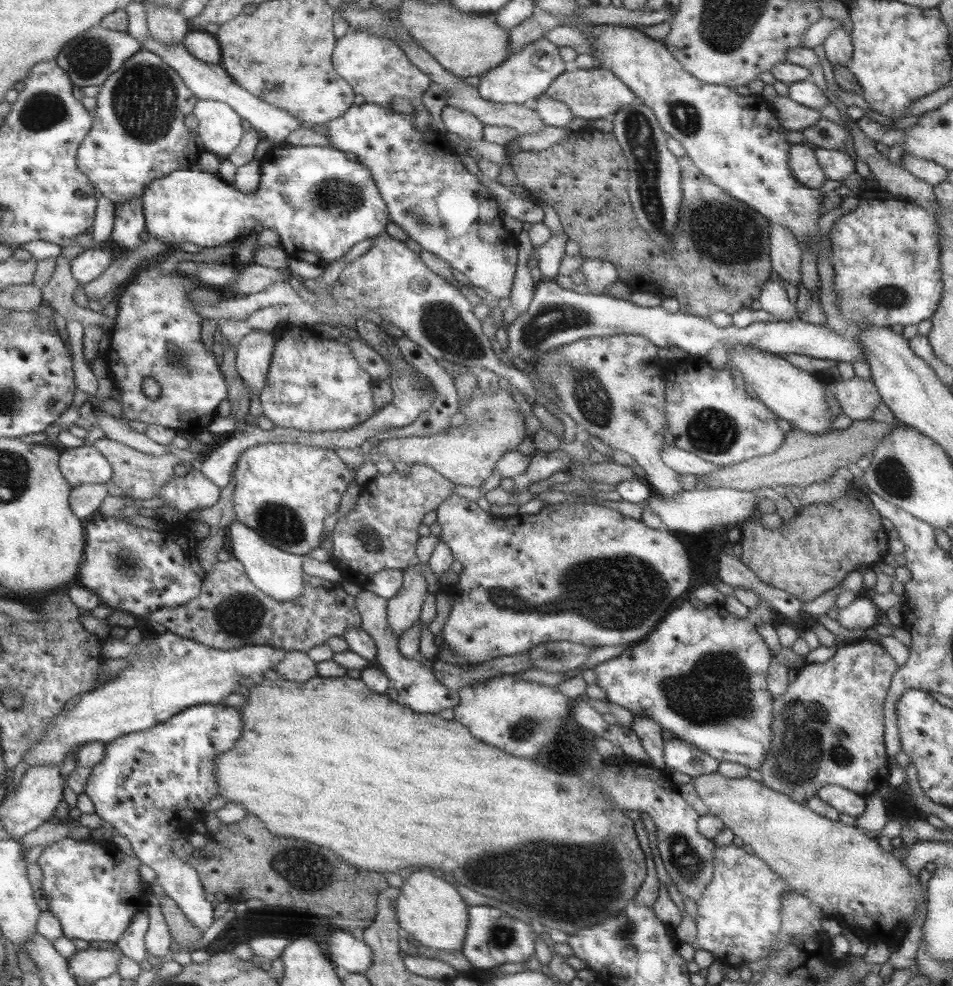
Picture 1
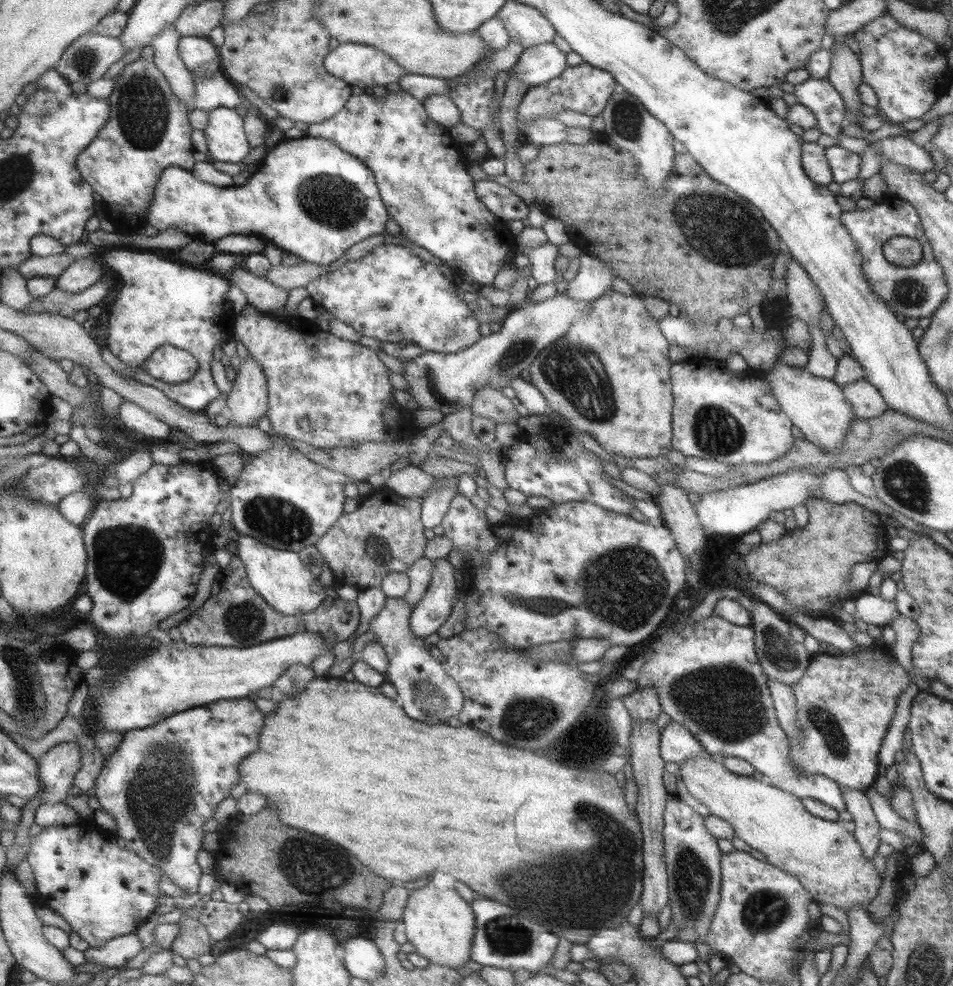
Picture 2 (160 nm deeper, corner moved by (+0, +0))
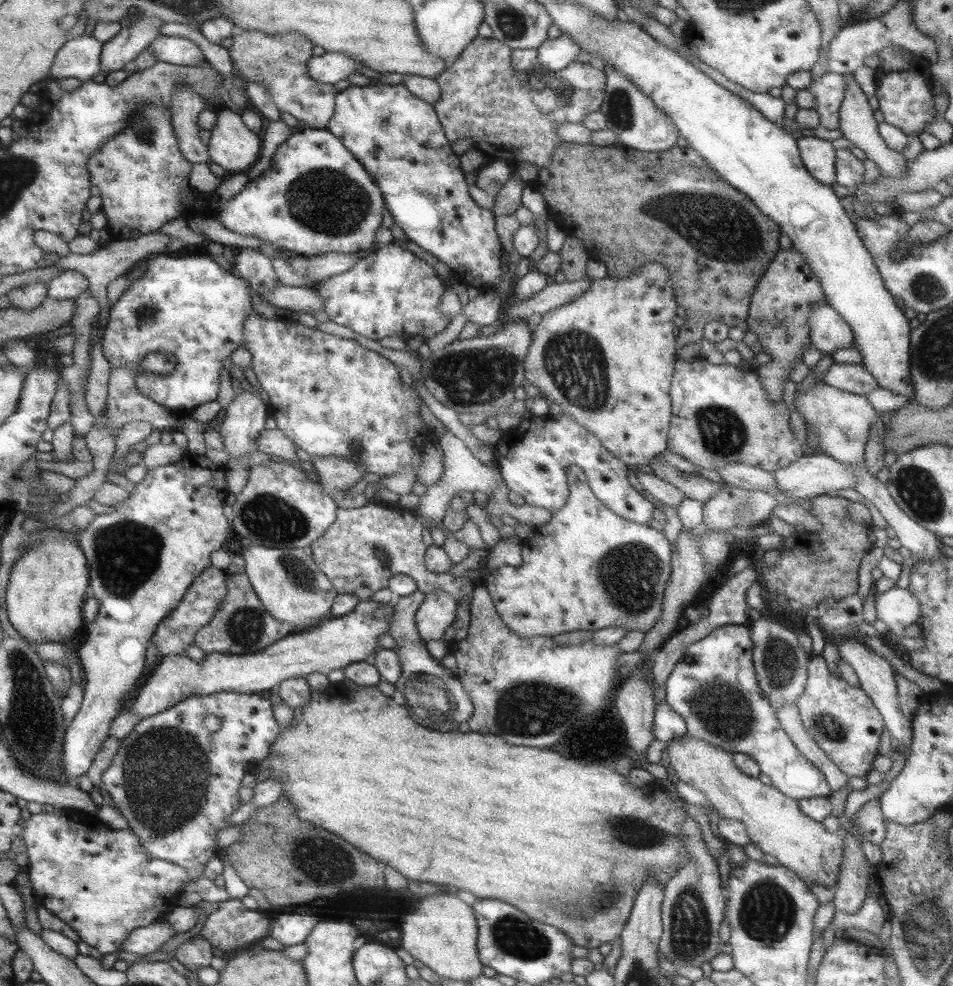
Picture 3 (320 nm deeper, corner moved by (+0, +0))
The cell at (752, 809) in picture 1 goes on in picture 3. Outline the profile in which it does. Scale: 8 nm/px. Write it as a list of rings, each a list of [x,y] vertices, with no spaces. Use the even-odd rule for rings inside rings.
[[[687,734],[675,737],[668,743],[666,747],[662,748],[662,752],[659,753],[667,754],[664,764],[669,771],[675,773],[678,780],[682,780],[689,786],[699,790],[720,817],[739,820],[745,826],[745,832],[747,832],[750,842],[758,846],[763,854],[770,854],[775,857],[781,866],[794,872],[807,886],[809,884],[821,884],[832,888],[836,885],[839,865],[842,859],[844,834],[825,831],[821,823],[807,818],[799,810],[796,800],[787,798],[787,795],[781,794],[771,785],[761,783],[757,777],[753,778],[739,772],[735,768],[735,764],[733,764],[731,753]]]

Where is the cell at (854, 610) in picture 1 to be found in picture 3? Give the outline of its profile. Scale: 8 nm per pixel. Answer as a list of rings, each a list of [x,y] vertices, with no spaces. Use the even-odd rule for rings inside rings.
[[[891,587],[882,593],[875,592],[876,618],[886,624],[887,635],[893,638],[906,636],[905,629],[920,616],[917,597],[911,591]]]

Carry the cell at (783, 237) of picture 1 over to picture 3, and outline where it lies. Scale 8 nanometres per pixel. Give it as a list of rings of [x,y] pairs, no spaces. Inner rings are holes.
[[[825,301],[812,306],[808,325],[810,343],[822,354],[853,346],[850,326]]]

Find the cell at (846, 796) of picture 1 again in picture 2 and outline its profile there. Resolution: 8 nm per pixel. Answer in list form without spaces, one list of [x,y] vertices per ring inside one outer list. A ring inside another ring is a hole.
[[[712,614],[709,617],[695,621],[695,623],[692,623],[691,625],[685,625],[683,629],[679,629],[679,632],[675,633],[673,628],[680,623],[683,624],[683,621],[676,623],[668,631],[665,631],[661,637],[655,639],[655,641],[643,649],[639,655],[636,655],[634,659],[629,661],[629,663],[621,669],[621,676],[627,679],[627,681],[635,683],[636,690],[639,690],[639,687],[653,686],[653,690],[657,692],[657,698],[659,698],[661,711],[669,716],[673,722],[677,722],[679,726],[683,726],[683,728],[685,728],[687,732],[693,736],[693,738],[697,739],[699,741],[699,745],[705,750],[705,752],[707,752],[707,754],[716,756],[719,759],[725,756],[735,756],[735,758],[739,758],[744,762],[747,762],[747,764],[749,764],[762,776],[767,776],[767,778],[772,781],[771,784],[779,790],[784,790],[801,800],[814,798],[816,801],[823,802],[823,804],[826,804],[837,811],[844,810],[845,803],[841,796],[840,788],[834,780],[825,777],[824,774],[805,773],[802,775],[800,772],[797,772],[797,766],[795,766],[793,762],[789,762],[787,760],[787,755],[789,755],[789,746],[787,746],[788,739],[783,733],[783,730],[780,730],[778,726],[778,721],[774,714],[774,705],[772,704],[772,699],[768,690],[768,681],[756,659],[753,642],[753,629],[750,626],[735,626],[735,624],[731,624],[730,622],[719,618],[718,616],[713,616]]]

